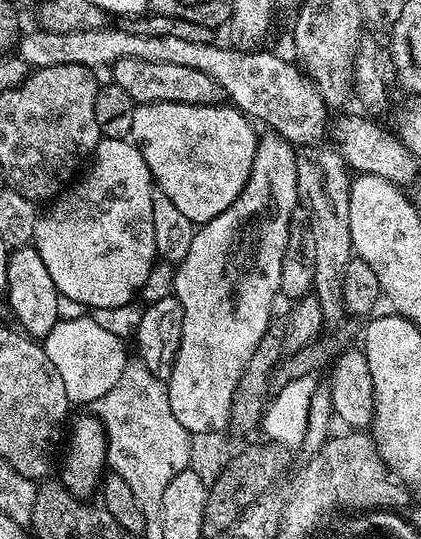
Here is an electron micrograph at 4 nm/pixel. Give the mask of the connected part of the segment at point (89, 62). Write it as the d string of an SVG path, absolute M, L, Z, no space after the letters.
M104 26L74 33L51 33L44 30L26 31L17 42L16 55L36 70L47 66L74 63L84 68L100 70L123 58L143 58L143 62L171 62L175 66L191 66L215 78L224 89L228 103L250 119L267 124L274 133L295 146L315 146L322 143L329 126L331 109L316 84L296 64L265 50L242 50L232 46L220 48L217 42L202 44L171 37L143 37L124 27Z

